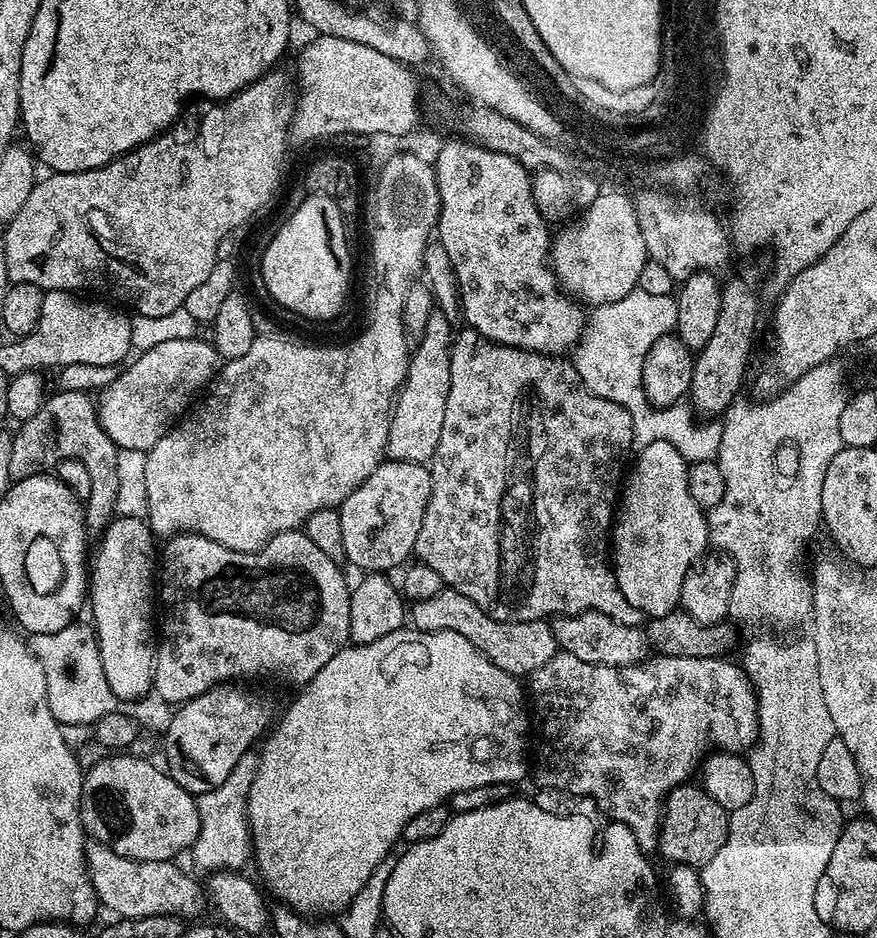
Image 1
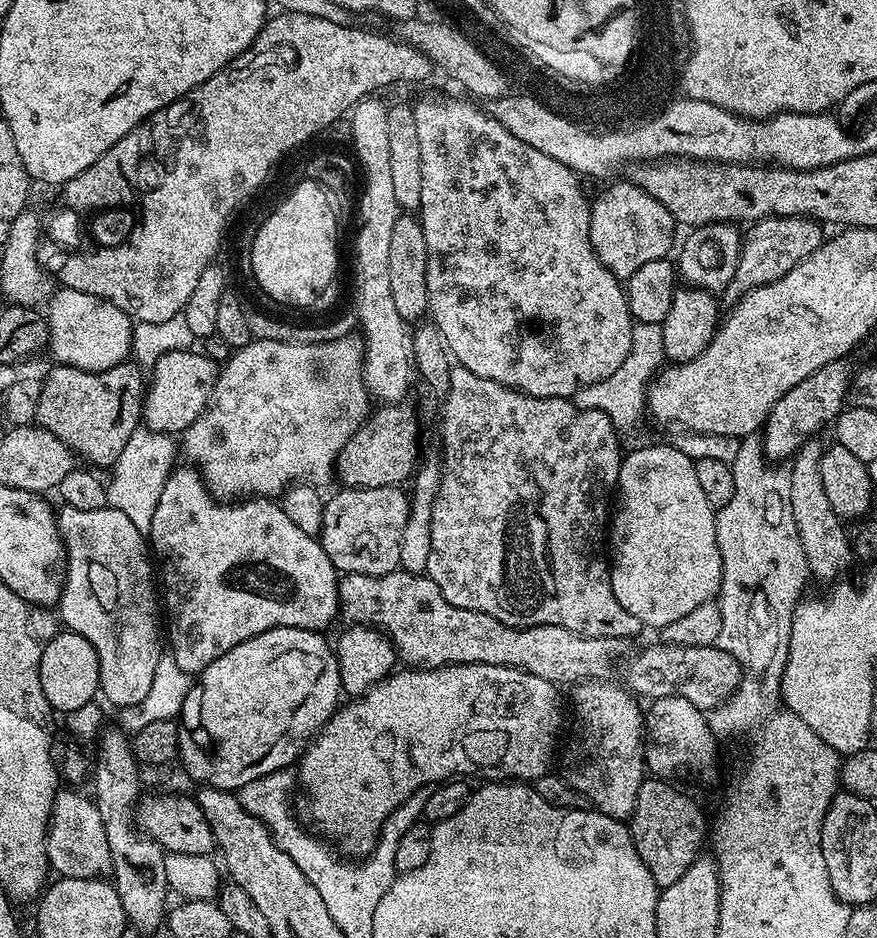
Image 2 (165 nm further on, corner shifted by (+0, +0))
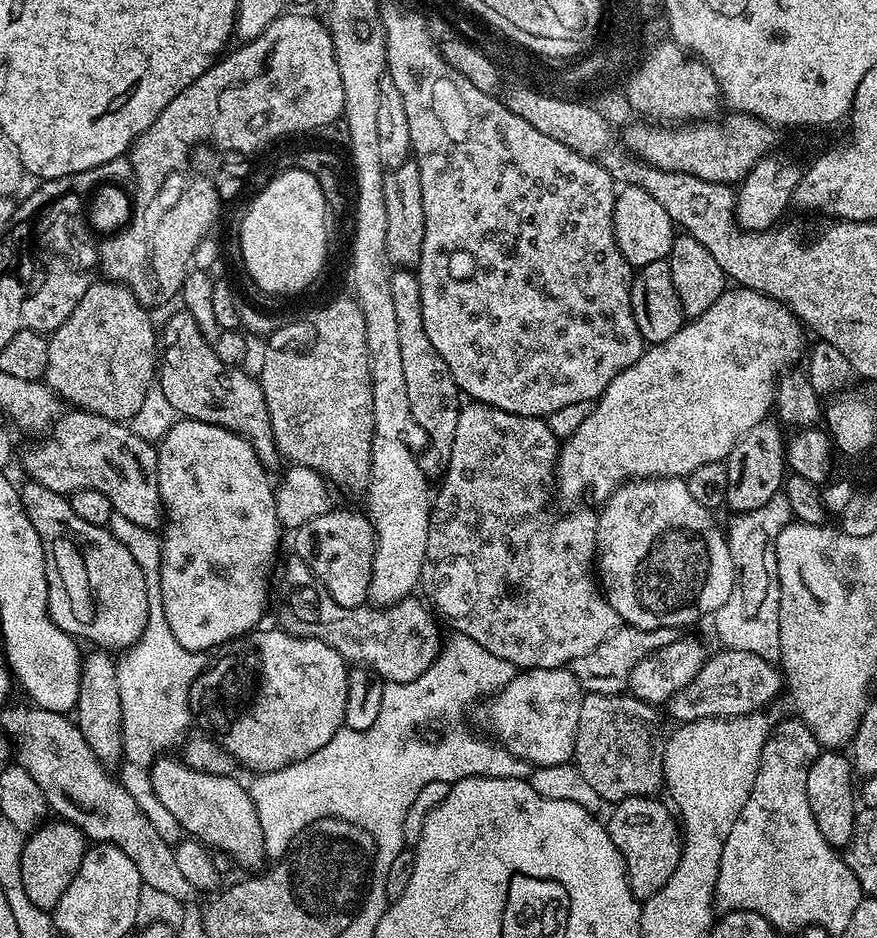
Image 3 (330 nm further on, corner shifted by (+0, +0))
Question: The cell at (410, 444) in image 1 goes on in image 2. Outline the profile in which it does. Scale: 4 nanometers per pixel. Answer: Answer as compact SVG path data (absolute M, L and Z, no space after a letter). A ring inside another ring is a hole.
M403 403L380 406L342 446L336 459L335 479L346 488L400 486L411 481L421 455L420 424ZM404 480L404 481L403 481Z

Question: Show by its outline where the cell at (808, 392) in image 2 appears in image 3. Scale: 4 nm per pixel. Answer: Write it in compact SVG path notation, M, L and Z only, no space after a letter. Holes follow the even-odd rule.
M772 418L758 422L758 426L746 430L746 434L734 446L734 450L730 450L726 461L728 466L726 504L729 509L733 508L733 513L739 514L758 510L758 506L766 506L766 502L770 502L770 498L777 496L783 489L786 479L786 436L780 433L779 427L781 428L781 425Z

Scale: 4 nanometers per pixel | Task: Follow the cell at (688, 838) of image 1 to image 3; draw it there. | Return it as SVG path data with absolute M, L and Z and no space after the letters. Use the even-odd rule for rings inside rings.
M635 796L615 801L612 813L606 819L606 827L618 854L622 854L628 871L630 890L643 902L651 898L674 874L680 861L682 828L673 809L656 796Z

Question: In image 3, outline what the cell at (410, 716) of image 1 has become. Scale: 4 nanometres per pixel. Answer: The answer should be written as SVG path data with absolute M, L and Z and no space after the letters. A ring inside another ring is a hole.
M567 667L530 668L517 671L515 678L487 701L484 716L493 737L510 754L537 768L567 764L576 755L578 718L585 691Z

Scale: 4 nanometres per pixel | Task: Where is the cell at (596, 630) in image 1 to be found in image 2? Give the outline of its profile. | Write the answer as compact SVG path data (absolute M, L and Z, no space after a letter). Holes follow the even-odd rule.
M655 642L644 648L628 664L626 684L637 697L654 701L668 695L680 695L703 710L725 704L740 686L740 664L726 650L711 644L682 646Z

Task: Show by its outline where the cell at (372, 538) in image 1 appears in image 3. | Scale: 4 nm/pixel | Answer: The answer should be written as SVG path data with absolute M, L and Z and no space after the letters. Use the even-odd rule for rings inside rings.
M333 510L318 518L310 518L310 522L294 532L295 555L307 562L320 583L326 586L334 602L347 608L359 608L368 600L376 553L376 531L372 529L371 519L363 511L360 512Z

